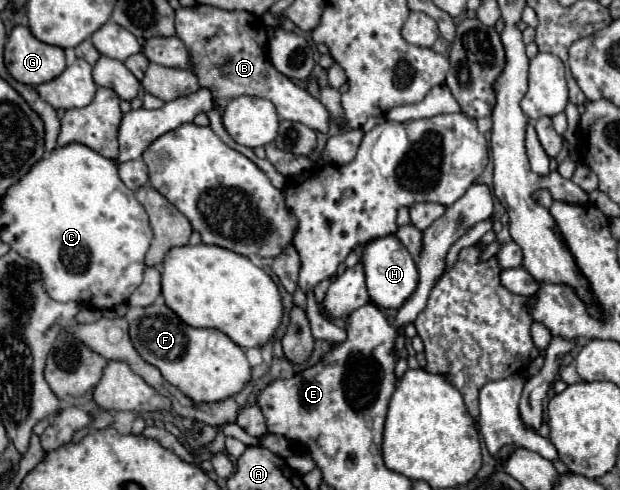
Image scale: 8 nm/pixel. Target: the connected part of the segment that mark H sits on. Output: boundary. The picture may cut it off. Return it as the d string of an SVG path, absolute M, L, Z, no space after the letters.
M394 234L382 236L382 238L376 238L376 240L368 242L364 252L362 252L360 262L362 262L364 274L366 274L368 294L370 294L372 302L380 308L400 308L418 284L416 262L412 260L406 246Z

